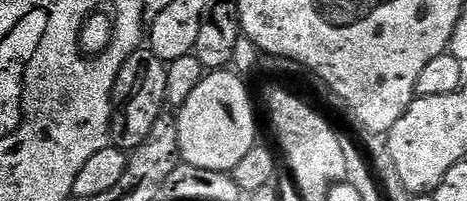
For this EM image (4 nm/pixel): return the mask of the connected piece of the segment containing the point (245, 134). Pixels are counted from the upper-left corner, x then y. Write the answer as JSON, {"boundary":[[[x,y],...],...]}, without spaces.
{"boundary":[[[222,70],[212,71],[204,75],[201,86],[189,94],[189,102],[185,102],[182,108],[178,109],[177,119],[179,122],[179,154],[184,164],[201,166],[204,170],[217,170],[218,172],[232,172],[249,154],[249,150],[255,147],[255,108],[251,105],[251,96],[247,88],[234,71]]]}

